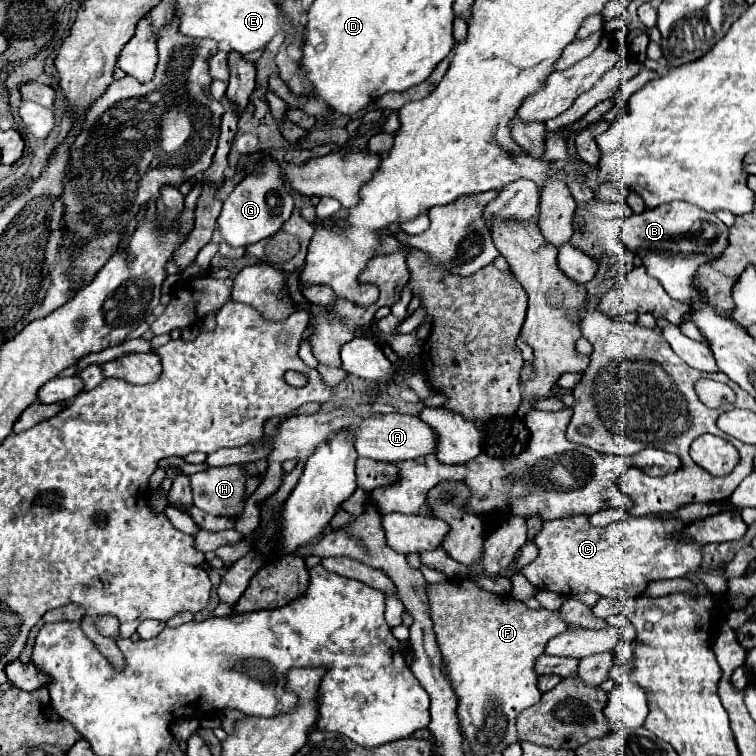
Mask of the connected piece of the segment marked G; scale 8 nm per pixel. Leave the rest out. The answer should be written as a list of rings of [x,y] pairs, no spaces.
[[[265,159],[263,167],[251,175],[247,175],[223,201],[221,215],[217,219],[221,237],[231,247],[247,247],[261,239],[275,235],[287,217],[293,213],[293,199],[289,189],[283,185],[279,177],[277,163]]]

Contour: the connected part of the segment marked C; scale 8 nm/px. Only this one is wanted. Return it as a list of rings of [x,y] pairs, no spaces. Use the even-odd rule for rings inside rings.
[[[587,515],[553,519],[543,523],[543,529],[535,535],[539,555],[525,565],[521,573],[539,591],[553,591],[559,595],[599,593],[617,599],[637,597],[649,581],[683,577],[699,565],[699,545],[673,541],[683,527],[685,523],[673,519],[661,521],[655,517],[633,515],[601,529],[591,527]]]

